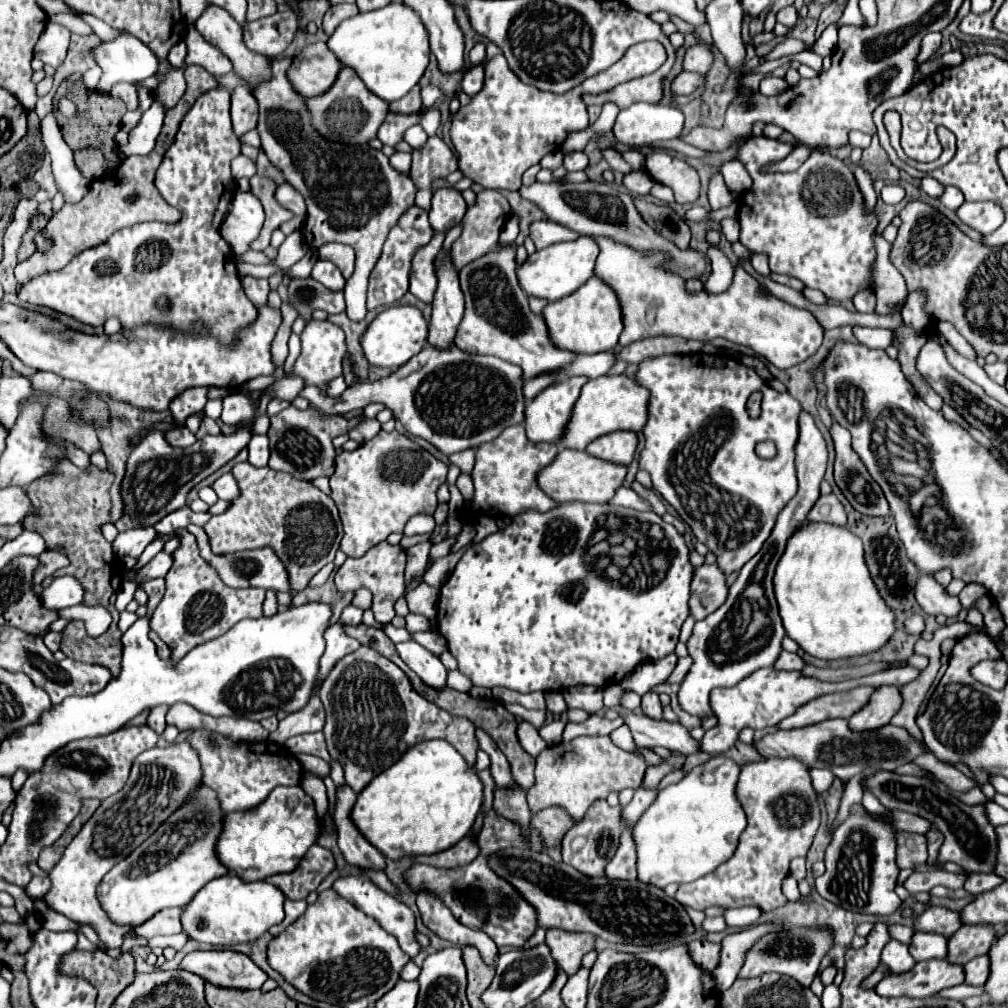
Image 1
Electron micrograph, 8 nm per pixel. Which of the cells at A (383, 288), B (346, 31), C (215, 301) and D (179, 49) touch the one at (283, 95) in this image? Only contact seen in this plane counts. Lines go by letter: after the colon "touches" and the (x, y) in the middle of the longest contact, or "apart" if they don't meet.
A: touches (380, 254)
B: apart
C: touches (258, 108)
D: apart

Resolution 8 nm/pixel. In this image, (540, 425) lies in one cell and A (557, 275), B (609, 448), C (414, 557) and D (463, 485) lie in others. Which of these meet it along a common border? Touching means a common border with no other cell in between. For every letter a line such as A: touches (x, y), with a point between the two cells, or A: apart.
A: apart
B: apart
C: apart
D: apart

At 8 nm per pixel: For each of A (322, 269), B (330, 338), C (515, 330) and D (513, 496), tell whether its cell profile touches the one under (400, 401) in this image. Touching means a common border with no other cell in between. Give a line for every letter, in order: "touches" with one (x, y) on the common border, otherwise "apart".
A: apart
B: touches (316, 386)
C: touches (495, 357)
D: touches (498, 434)

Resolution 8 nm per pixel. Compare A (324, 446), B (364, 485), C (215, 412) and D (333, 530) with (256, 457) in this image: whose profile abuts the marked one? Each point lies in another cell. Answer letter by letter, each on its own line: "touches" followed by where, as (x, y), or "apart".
A: touches (269, 449)
B: apart
C: apart
D: touches (256, 466)

